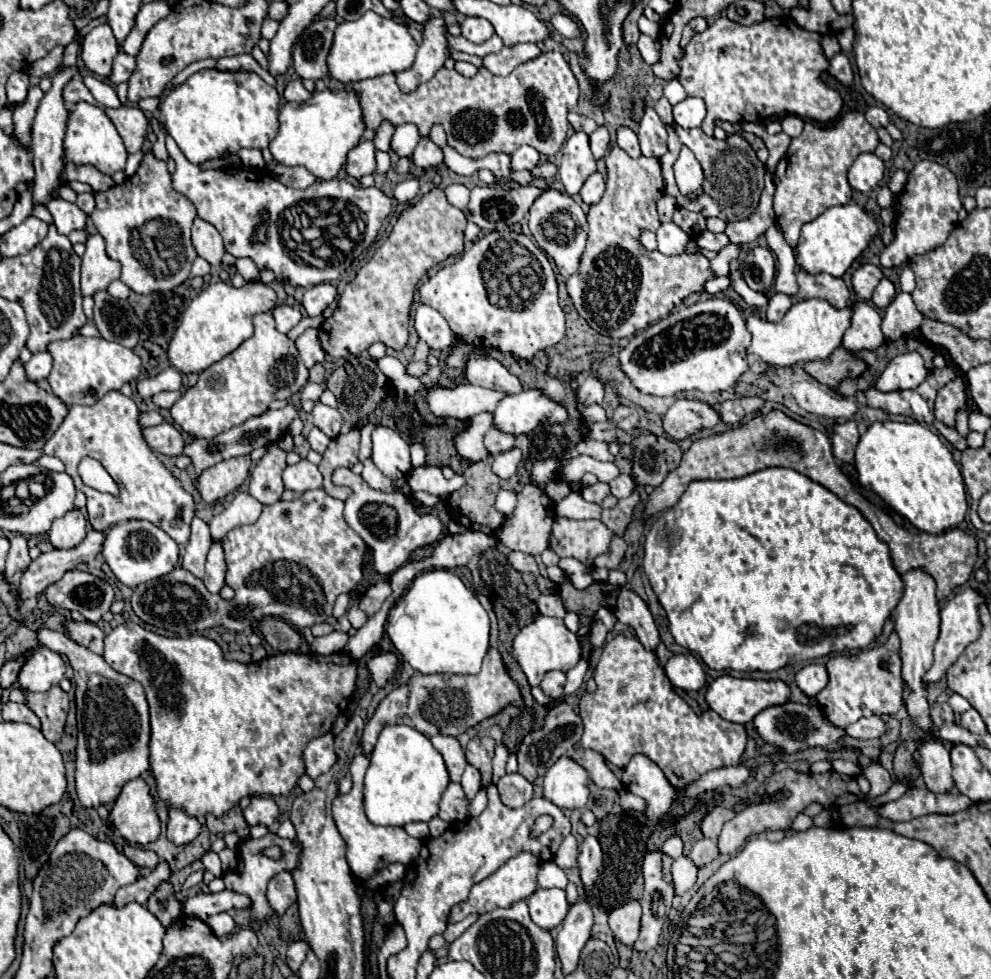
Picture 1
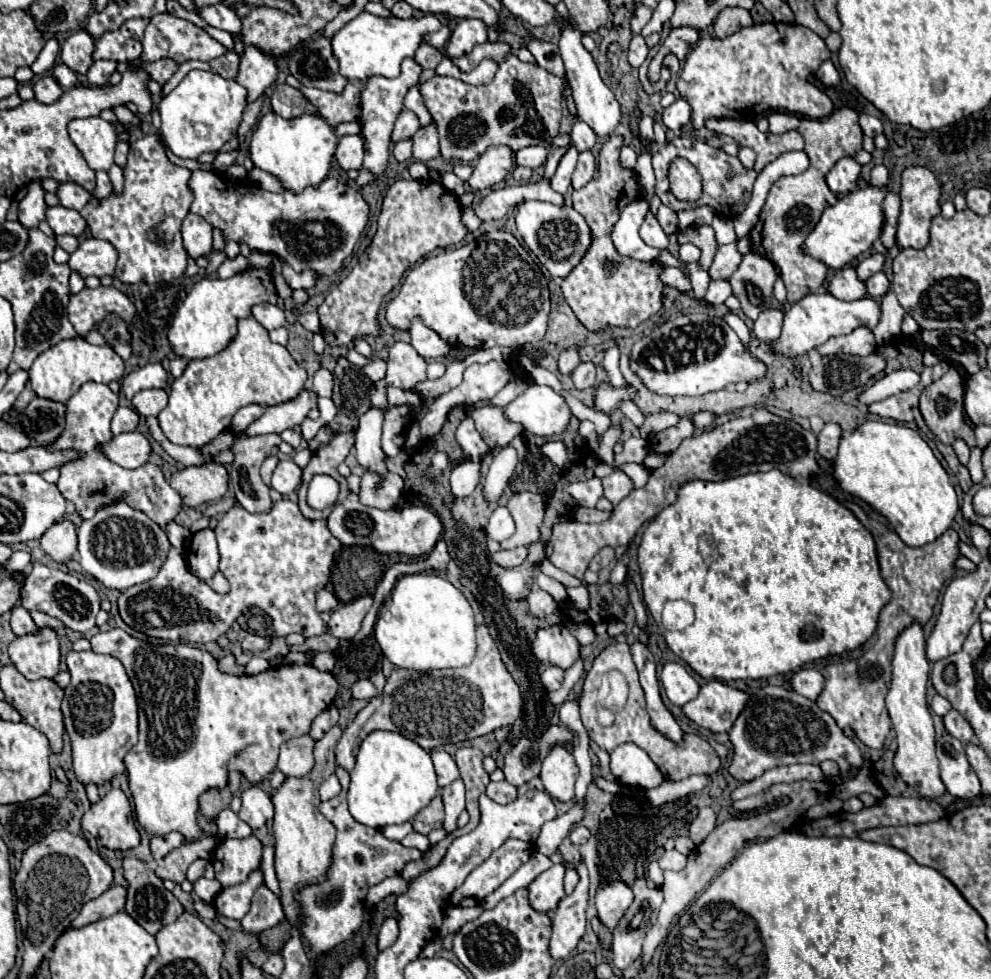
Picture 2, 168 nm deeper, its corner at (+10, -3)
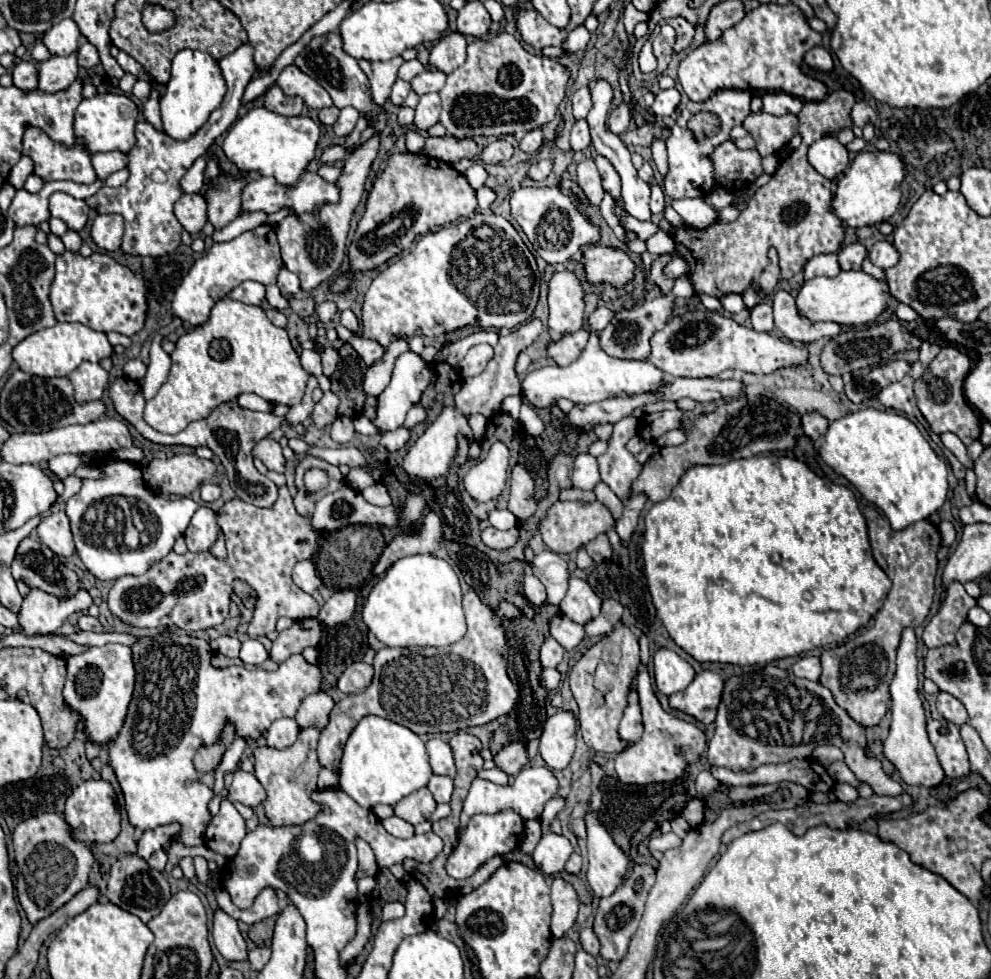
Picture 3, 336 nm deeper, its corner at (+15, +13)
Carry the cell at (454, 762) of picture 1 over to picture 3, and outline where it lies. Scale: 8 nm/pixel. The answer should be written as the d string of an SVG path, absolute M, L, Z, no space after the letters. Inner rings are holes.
M431 738L427 740L427 754L431 758L431 768L435 774L447 774L455 776L455 762L453 762L453 752L447 742L441 738Z

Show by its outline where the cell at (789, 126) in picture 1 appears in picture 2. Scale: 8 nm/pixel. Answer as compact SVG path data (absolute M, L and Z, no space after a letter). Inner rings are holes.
M772 112L772 114L768 114L768 122L770 122L770 132L784 134L788 130L796 130L800 124L800 118L796 114L788 114L788 112Z

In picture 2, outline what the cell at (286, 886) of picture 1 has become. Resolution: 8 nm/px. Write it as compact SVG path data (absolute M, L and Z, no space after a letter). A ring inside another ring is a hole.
M266 886L258 888L252 900L250 912L240 920L244 932L248 934L260 934L266 928L276 926L284 920L284 910L280 904L280 898L276 898Z

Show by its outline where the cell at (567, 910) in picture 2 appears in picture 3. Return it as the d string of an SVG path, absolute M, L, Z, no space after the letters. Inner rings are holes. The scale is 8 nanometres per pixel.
M557 876L551 884L551 904L553 904L551 934L555 938L561 938L575 924L579 910L579 898L575 888L569 882L565 882L561 876Z

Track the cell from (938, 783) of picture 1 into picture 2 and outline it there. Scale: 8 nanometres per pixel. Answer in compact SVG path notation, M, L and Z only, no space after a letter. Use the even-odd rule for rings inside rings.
M914 622L896 640L896 650L892 660L892 684L886 696L886 706L890 712L890 718L896 730L896 742L898 742L898 750L894 756L894 770L920 796L938 798L946 792L946 788L942 784L940 770L938 770L938 758L934 752L934 726L926 704L928 672L930 672L930 664L924 652L924 632L922 632L922 626Z

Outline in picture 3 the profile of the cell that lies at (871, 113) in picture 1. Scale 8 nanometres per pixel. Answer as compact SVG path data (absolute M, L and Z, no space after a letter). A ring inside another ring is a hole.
M857 102L857 104L853 106L853 110L851 110L851 118L853 118L855 126L863 128L865 124L875 122L877 114L875 114L875 110L873 110L873 108L871 108L867 102Z

